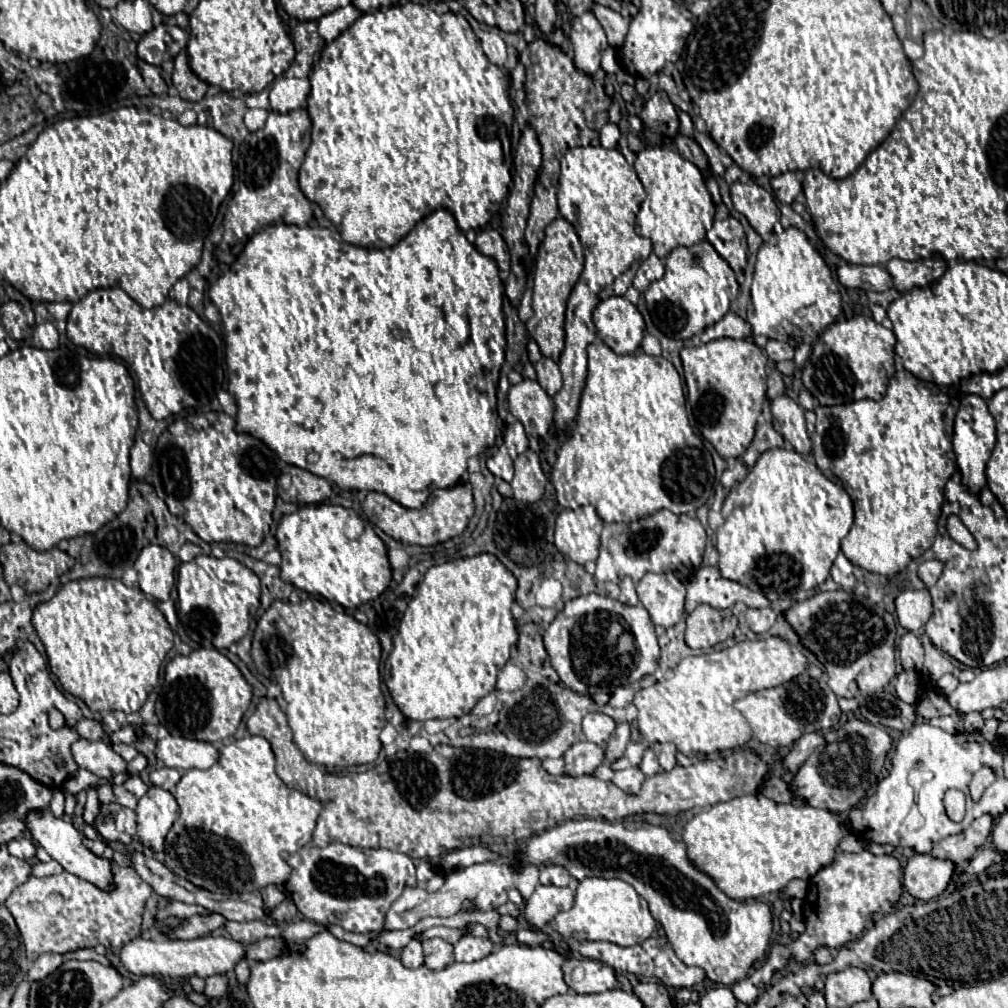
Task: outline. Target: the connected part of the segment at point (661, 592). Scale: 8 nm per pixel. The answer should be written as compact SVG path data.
M645 574L637 584L637 594L653 624L669 628L683 618L685 586L673 574Z

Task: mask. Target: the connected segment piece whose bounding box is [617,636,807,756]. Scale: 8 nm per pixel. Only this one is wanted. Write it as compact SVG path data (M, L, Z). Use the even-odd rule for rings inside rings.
M771 636L767 640L757 640L757 642L737 642L735 646L719 650L719 652L702 651L699 653L697 651L697 654L689 654L687 658L683 658L677 666L661 664L661 647L659 646L657 666L658 669L654 675L647 674L641 680L633 682L631 686L619 686L617 703L622 703L625 709L634 709L637 726L639 726L643 740L647 740L651 744L653 742L671 742L677 746L679 752L689 756L689 752L711 754L717 750L727 750L727 748L737 748L737 746L747 744L751 738L751 728L749 728L747 720L743 716L739 716L739 712L733 708L733 702L747 696L749 692L767 690L767 688L779 686L779 684L799 676L807 668L807 658L801 652L797 652L797 648L787 644L785 640Z

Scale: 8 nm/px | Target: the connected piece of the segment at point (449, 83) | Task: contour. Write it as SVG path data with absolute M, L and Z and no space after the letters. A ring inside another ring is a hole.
M397 4L365 12L337 40L333 40L323 48L321 60L313 66L309 74L309 82L311 82L311 94L307 100L307 112L311 116L313 130L311 130L311 146L299 170L299 186L309 200L319 204L323 214L333 222L333 226L337 228L337 232L345 242L363 248L389 248L397 244L405 234L409 234L409 230L421 218L429 216L437 208L451 210L463 232L485 228L491 216L499 212L503 198L509 193L514 171L510 140L499 140L499 130L511 128L514 109L511 106L505 74L487 60L479 38L475 36L473 28L463 16L453 12L439 16L431 8L423 8L419 4Z

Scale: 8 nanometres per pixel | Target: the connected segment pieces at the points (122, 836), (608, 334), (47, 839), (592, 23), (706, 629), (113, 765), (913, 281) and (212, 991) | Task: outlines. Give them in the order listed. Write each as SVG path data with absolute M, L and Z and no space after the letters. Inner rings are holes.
M117 802L101 804L101 810L93 826L105 840L117 840L127 846L133 842L135 830L137 830L135 812L125 806L119 806Z
M611 296L593 310L597 334L617 354L633 354L643 338L645 322L639 310L623 296Z
M37 810L37 812L29 812L25 816L25 826L31 832L31 838L35 842L39 842L47 850L47 854L53 860L57 860L67 872L71 872L71 874L75 874L83 880L89 880L89 882L93 882L95 886L99 886L103 890L113 888L113 884L111 884L111 876L113 876L111 862L105 860L105 858L95 856L93 852L89 852L81 842L81 834L75 830L75 826L71 822L65 822L63 818L55 818L51 814L51 810Z
M585 12L581 18L573 18L571 34L575 68L585 74L595 74L599 70L601 54L607 48L607 36L601 24L595 20L593 12Z
M701 604L687 616L685 642L691 648L707 650L733 636L735 628L737 628L737 616L731 610L719 610Z
M79 738L71 744L71 754L79 768L85 768L101 778L107 778L111 784L121 784L127 780L125 766L127 762L113 752L103 740L85 740Z
M893 258L885 264L885 268L891 274L893 288L897 292L907 292L917 286L929 286L938 280L946 270L946 263L944 260L935 260L935 258L917 261Z
M215 974L205 980L205 990L203 990L205 996L219 1000L221 996L225 996L225 992L227 992L227 976L225 974Z

